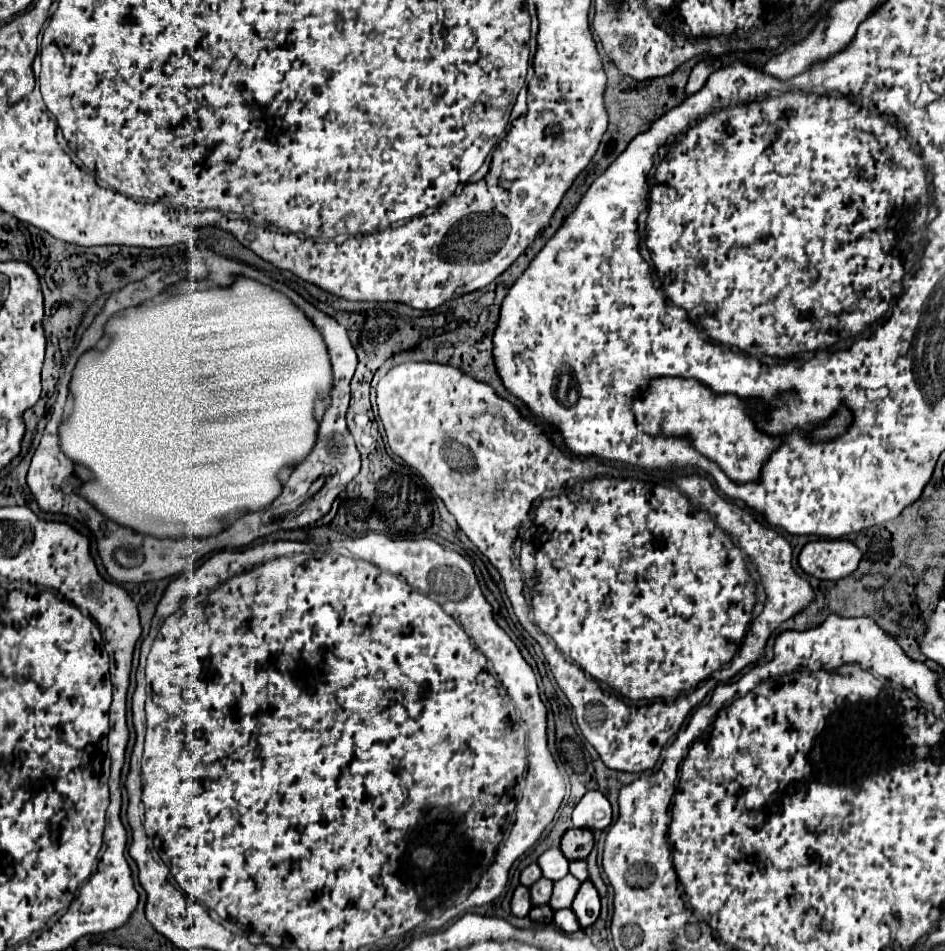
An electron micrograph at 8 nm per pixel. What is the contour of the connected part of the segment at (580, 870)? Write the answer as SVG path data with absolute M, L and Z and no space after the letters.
M575 860L571 862L571 874L579 880L579 882L585 882L589 878L587 874L587 862L585 860Z

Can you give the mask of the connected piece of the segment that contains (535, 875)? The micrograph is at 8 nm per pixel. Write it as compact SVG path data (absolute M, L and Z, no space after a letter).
M529 864L523 872L521 872L521 884L523 886L531 886L533 882L537 882L541 878L541 868L537 864Z

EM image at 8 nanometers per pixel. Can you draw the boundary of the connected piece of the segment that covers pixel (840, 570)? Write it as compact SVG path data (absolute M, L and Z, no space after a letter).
M815 540L803 546L799 566L819 580L839 580L849 576L861 560L861 552L849 540Z

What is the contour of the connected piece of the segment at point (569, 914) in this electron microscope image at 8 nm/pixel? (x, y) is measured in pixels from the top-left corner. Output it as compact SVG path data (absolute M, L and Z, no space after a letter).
M557 910L555 912L555 916L553 916L553 922L555 922L555 926L559 928L559 930L563 930L563 932L575 932L575 930L579 930L581 926L579 926L579 922L577 922L577 916L573 914L573 910Z

